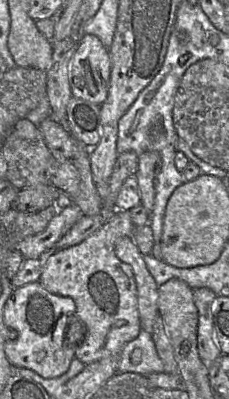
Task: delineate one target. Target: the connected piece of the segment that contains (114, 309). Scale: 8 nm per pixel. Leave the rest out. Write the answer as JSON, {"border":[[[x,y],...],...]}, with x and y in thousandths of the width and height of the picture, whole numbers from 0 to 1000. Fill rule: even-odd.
{"border":[[[511,526],[459,561],[345,612],[231,627],[188,649],[175,712],[218,734],[314,747],[332,762],[328,799],[310,807],[310,817],[345,817],[354,840],[336,842],[349,845],[345,852],[323,855],[332,857],[328,895],[371,915],[493,890],[524,890],[546,862],[590,850],[616,830],[598,724],[576,669],[533,657],[498,627],[515,596],[559,591],[581,599],[590,569],[563,529]]]}

